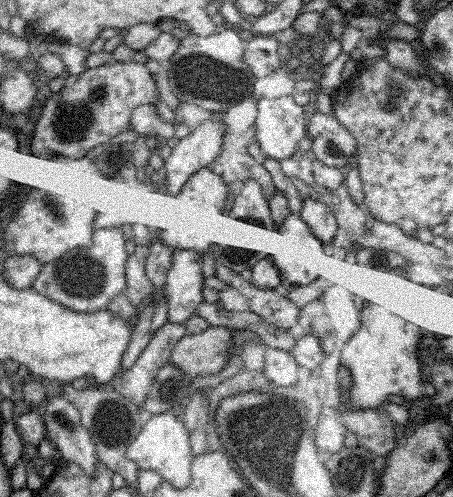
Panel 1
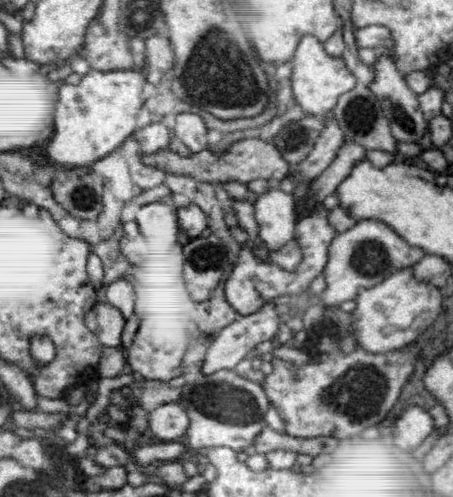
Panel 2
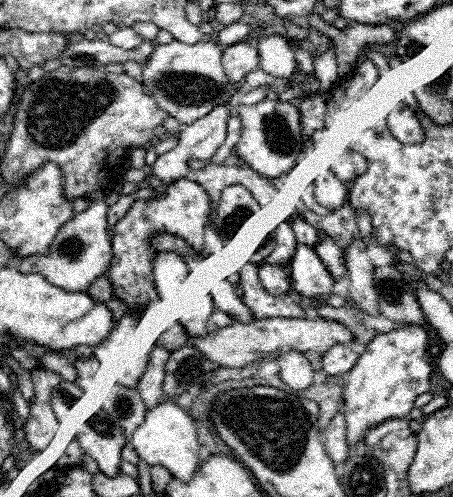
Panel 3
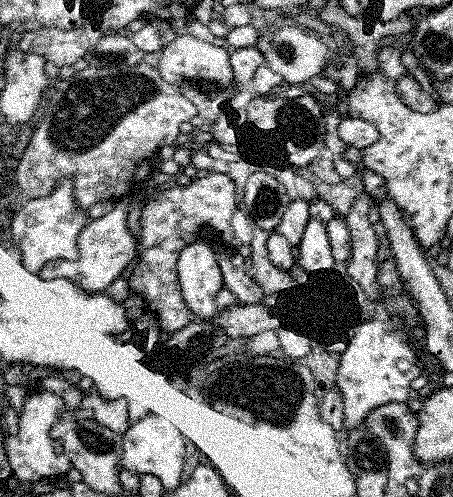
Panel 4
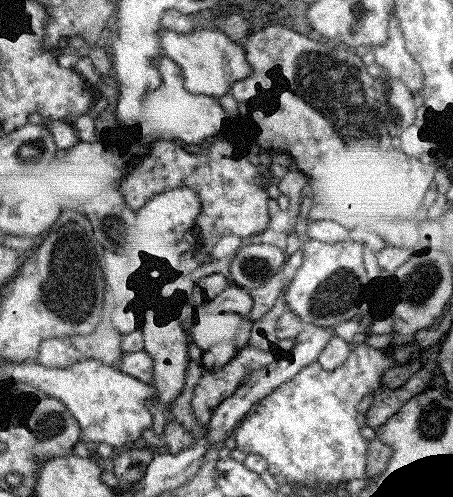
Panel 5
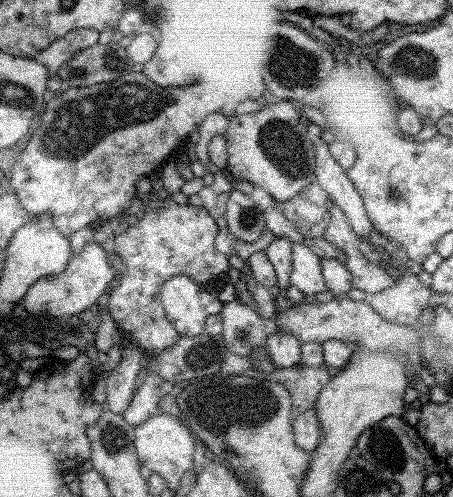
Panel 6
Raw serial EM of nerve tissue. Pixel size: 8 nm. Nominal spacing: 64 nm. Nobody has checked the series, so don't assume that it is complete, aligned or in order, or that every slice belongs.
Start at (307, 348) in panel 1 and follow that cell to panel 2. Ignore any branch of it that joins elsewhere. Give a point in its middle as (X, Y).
(156, 136)

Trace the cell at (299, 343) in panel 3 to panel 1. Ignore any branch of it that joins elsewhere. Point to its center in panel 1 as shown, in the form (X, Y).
(208, 353)

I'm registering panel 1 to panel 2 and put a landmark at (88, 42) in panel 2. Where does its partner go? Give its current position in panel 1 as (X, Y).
(396, 438)

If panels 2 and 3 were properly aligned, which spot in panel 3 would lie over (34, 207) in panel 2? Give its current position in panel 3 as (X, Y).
(438, 271)

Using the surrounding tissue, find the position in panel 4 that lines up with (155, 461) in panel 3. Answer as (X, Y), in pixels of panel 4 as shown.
(146, 466)

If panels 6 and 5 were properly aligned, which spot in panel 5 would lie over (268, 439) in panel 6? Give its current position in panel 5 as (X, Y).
(42, 311)

